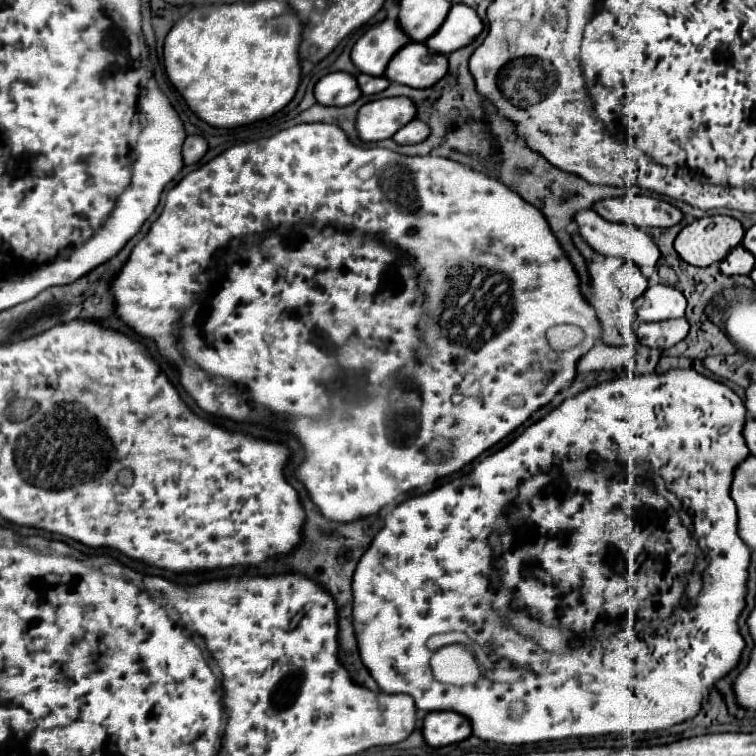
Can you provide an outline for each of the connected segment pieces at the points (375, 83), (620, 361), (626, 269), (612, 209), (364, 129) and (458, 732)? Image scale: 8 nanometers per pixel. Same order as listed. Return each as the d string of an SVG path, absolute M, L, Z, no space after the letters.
M359 74L357 76L357 82L359 82L359 88L363 94L377 94L377 92L383 92L387 86L389 86L389 80L385 76L369 76L369 74Z
M597 344L589 354L585 354L579 360L577 370L579 372L591 372L591 370L625 370L633 368L635 358L633 350L629 346L607 346L607 344Z
M625 262L613 276L615 286L629 298L639 298L647 290L647 278L633 262Z
M631 192L621 198L599 200L593 204L593 210L609 222L625 222L639 228L651 226L667 228L675 226L683 218L681 210L677 210L669 202L651 196L635 196Z
M379 98L361 106L357 114L357 132L365 142L379 142L391 138L403 124L411 122L417 108L411 98Z
M429 712L423 720L423 736L433 748L461 742L471 736L471 722L457 712Z

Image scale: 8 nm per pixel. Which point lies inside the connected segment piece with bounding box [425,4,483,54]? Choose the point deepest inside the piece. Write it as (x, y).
(462, 25)

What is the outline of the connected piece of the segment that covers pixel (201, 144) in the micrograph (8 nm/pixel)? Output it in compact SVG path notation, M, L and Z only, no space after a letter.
M187 136L183 144L183 160L185 164L195 164L207 152L207 140L201 136Z

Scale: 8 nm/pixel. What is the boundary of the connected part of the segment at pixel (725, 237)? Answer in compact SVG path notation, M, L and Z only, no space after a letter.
M719 214L693 220L687 224L677 240L675 250L693 266L711 266L721 262L735 246L743 242L743 226L739 220Z

